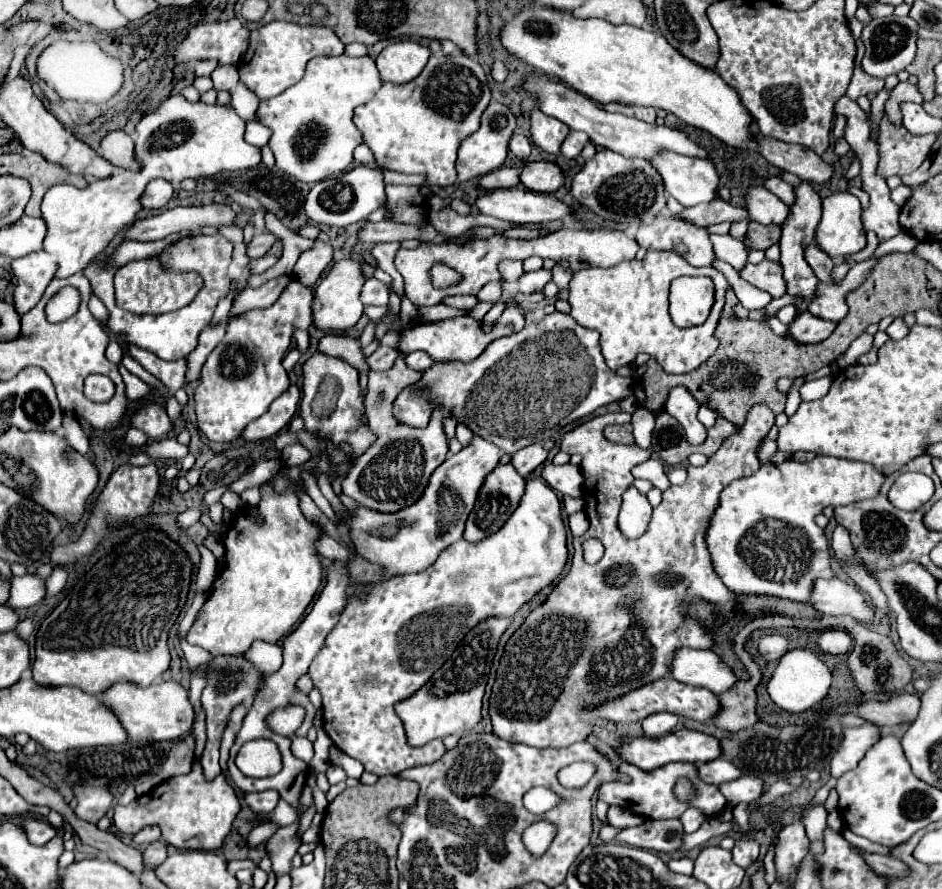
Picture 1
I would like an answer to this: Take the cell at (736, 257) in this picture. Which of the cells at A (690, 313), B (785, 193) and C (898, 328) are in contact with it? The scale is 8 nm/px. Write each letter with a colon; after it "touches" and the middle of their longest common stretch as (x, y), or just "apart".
A: apart
B: apart
C: apart

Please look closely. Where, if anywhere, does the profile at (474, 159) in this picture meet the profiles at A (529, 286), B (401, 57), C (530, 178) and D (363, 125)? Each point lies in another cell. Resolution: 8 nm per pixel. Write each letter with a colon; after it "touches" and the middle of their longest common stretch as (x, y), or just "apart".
A: apart
B: apart
C: apart
D: touches (464, 139)

